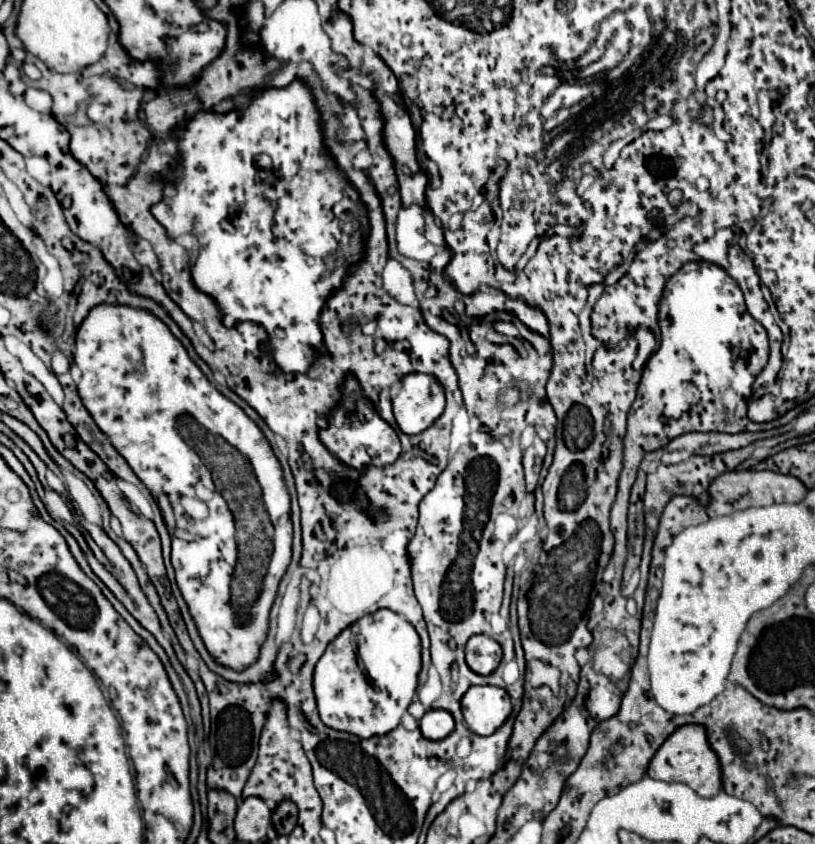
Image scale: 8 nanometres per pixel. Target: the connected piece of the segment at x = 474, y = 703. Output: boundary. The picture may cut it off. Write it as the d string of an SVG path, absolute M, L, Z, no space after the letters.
M470 686L462 698L462 714L474 734L490 736L512 712L510 696L498 686Z

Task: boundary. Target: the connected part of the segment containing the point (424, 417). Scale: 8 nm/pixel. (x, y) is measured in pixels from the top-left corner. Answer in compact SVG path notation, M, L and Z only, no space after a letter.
M406 374L400 392L392 398L398 428L404 434L424 432L444 410L444 388L430 374Z

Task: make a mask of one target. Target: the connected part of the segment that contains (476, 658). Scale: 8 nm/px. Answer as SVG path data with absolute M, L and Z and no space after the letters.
M482 634L472 636L468 640L468 644L466 644L466 664L476 674L488 676L490 672L496 670L500 660L502 660L502 648L496 640L482 636Z

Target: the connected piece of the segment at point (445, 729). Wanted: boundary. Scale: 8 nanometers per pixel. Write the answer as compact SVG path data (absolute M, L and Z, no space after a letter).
M428 710L420 720L420 730L428 740L442 740L454 730L454 718L446 710Z

